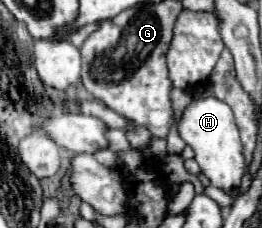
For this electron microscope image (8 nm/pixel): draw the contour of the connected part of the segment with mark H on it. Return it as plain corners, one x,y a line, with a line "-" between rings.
217,97
193,99
183,109
177,131
179,131
179,137
189,147
193,147
195,161
201,165
201,171
203,171
203,175
209,177
211,185
229,191
231,187
241,183
241,177
245,173
243,147
239,141
239,129
235,125
233,111
225,101
219,101

